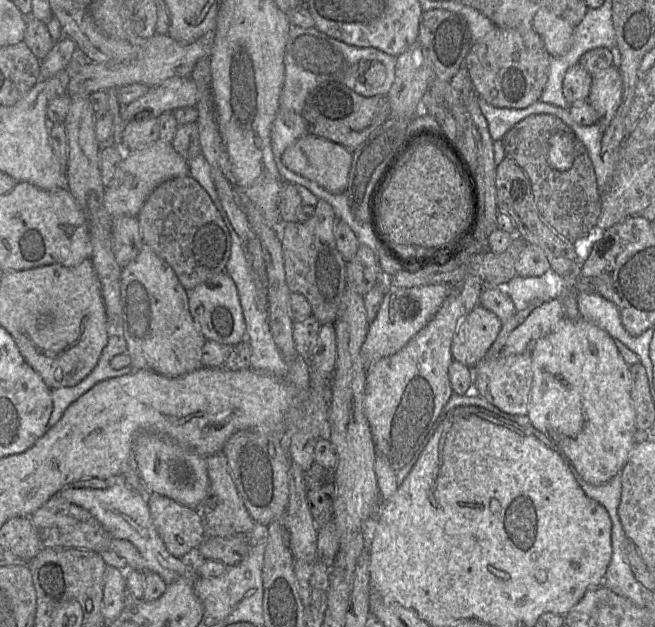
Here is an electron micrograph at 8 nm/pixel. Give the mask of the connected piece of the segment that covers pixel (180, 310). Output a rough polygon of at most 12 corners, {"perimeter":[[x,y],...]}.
{"perimeter":[[145,244],[121,269],[135,370],[203,367],[189,292]]}

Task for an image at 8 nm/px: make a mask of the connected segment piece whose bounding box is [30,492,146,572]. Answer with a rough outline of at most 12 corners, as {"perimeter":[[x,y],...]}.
{"perimeter":[[60,492],[30,518],[43,547],[111,550],[146,571],[131,542],[112,538]]}

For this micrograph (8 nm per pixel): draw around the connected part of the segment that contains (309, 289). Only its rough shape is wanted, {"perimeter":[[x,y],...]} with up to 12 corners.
{"perimeter":[[332,207],[280,228],[286,285],[320,325],[346,289]]}

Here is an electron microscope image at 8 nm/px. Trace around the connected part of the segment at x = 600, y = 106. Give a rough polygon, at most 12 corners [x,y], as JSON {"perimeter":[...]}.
{"perimeter":[[611,66],[593,77],[587,101],[595,124],[607,128],[621,101],[623,81]]}

